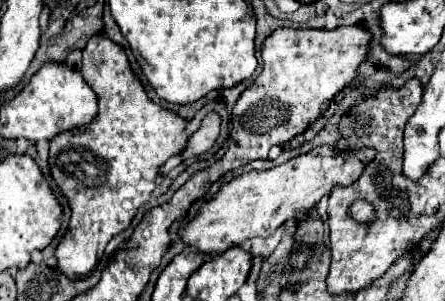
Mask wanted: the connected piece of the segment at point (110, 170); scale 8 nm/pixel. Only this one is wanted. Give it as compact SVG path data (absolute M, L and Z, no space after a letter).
M93 36L87 42L87 46L83 50L81 74L99 98L99 114L93 120L93 124L89 124L87 128L63 132L51 140L51 160L53 160L51 176L57 182L57 186L61 188L61 192L67 196L69 206L73 210L69 230L63 236L61 244L57 246L55 256L59 262L59 270L65 276L69 276L71 280L89 276L95 270L95 266L99 264L107 242L113 236L121 234L131 224L137 210L145 202L155 198L155 190L157 190L155 178L159 176L159 168L171 156L185 150L189 136L193 132L197 132L203 116L207 114L205 110L201 110L201 112L197 112L197 116L193 120L183 120L179 114L155 104L145 94L141 80L131 70L125 50L105 36Z

